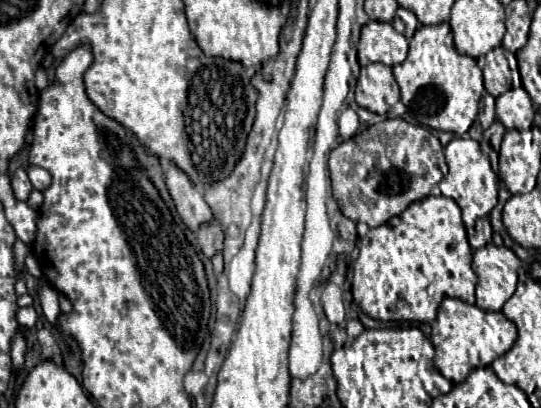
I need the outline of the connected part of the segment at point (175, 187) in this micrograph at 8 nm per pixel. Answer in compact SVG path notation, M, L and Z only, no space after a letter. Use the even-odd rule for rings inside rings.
M169 165L165 173L165 183L171 199L175 201L175 209L179 217L193 233L197 233L201 225L211 221L213 213L209 205L205 203L203 195L195 189L195 185L189 181L189 177L181 173L181 169L177 169L175 165Z

